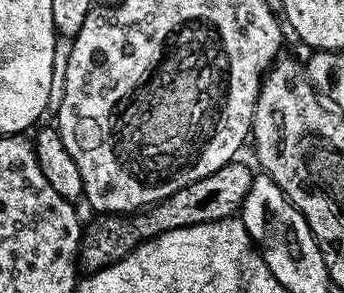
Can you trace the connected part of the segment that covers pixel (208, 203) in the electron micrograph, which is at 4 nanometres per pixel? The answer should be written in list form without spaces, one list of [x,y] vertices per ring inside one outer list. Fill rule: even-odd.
[[[234,161],[223,165],[223,169],[207,177],[199,177],[199,181],[191,181],[191,185],[183,185],[179,193],[171,193],[171,197],[164,199],[162,203],[142,209],[128,217],[101,213],[93,217],[97,219],[91,220],[90,223],[88,220],[81,232],[80,266],[89,273],[102,271],[104,267],[110,267],[125,255],[131,254],[146,239],[153,239],[164,231],[234,218],[240,212],[255,178],[254,168],[249,168],[241,162]]]

